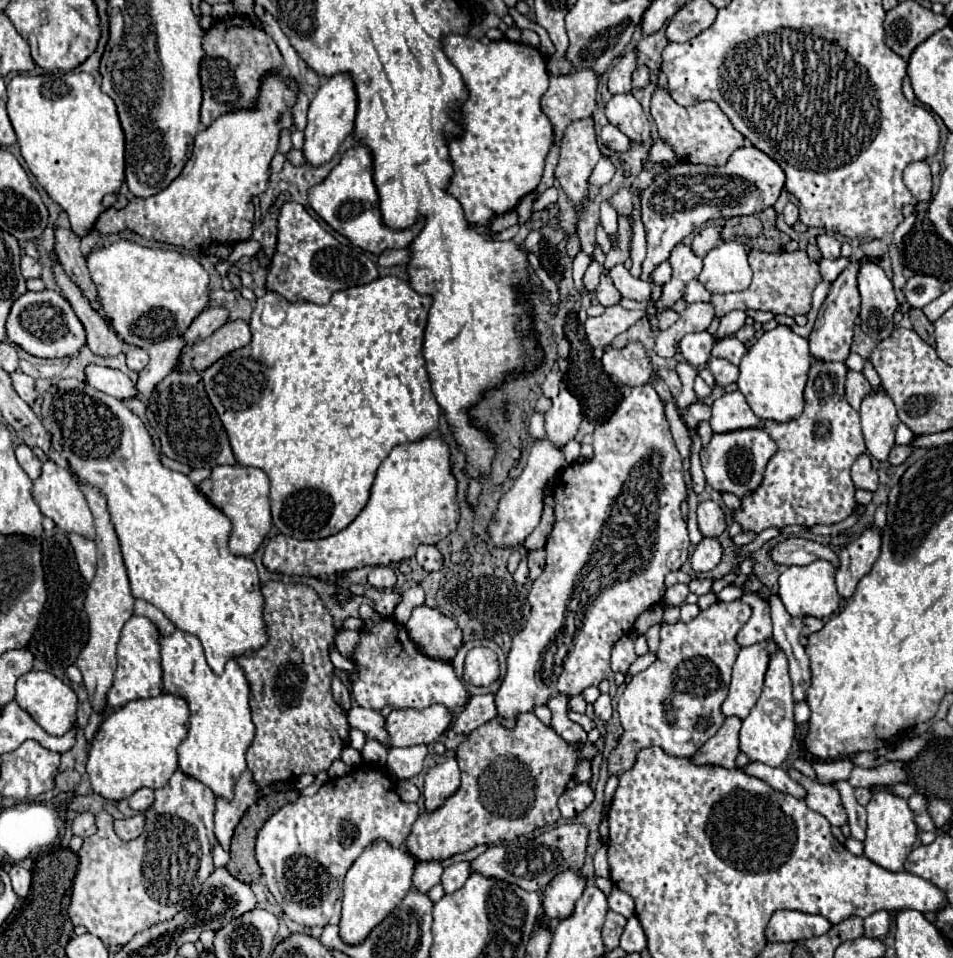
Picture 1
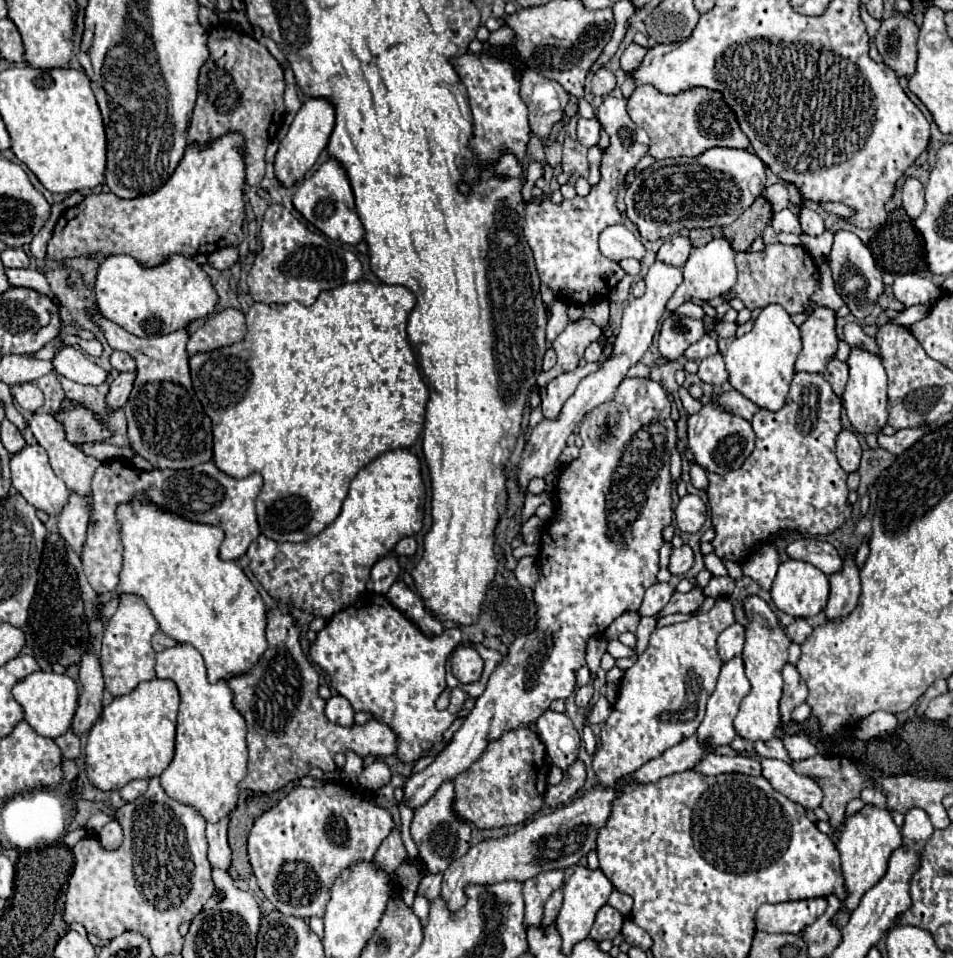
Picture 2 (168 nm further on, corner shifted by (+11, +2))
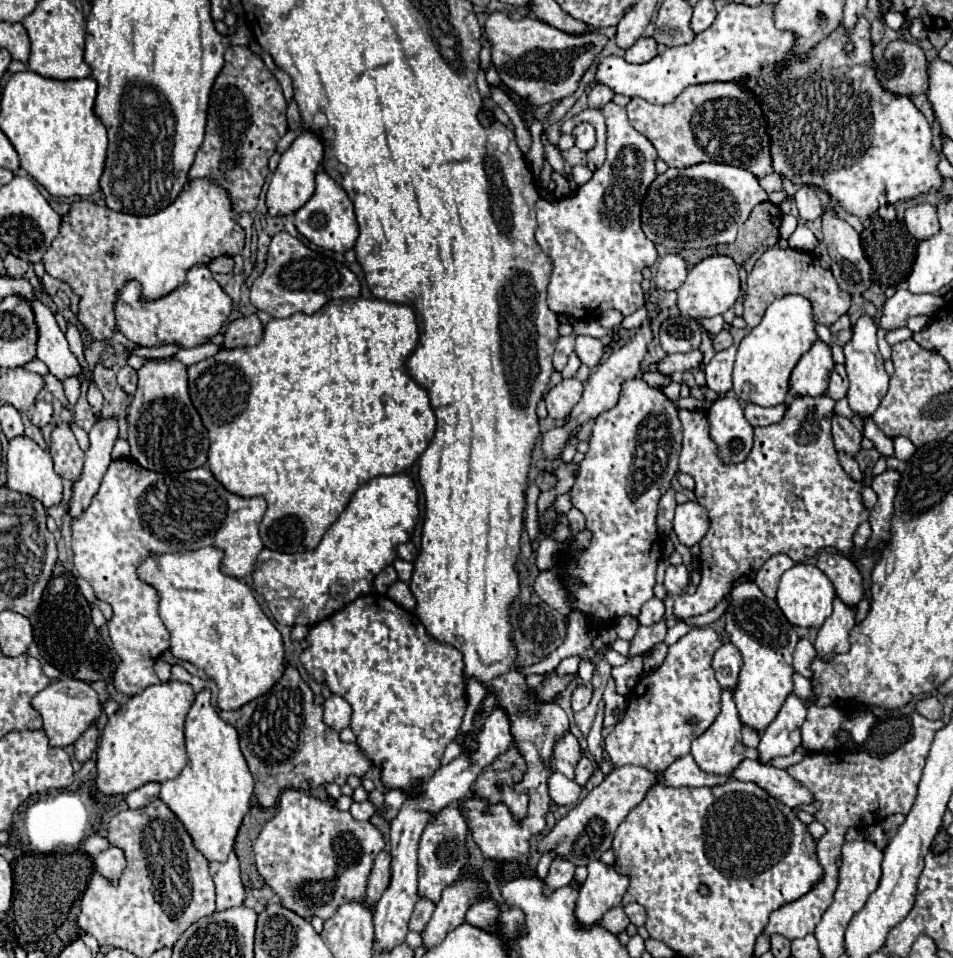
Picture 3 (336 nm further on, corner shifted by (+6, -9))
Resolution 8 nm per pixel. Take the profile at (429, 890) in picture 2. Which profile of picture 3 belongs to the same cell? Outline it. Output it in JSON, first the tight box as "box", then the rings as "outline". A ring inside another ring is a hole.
{"box":[409,896,435,932],"outline":[[[425,896],[419,898],[419,902],[415,904],[415,910],[413,910],[413,916],[409,920],[409,930],[421,932],[425,928],[425,924],[431,920],[433,910],[435,910],[435,904],[431,900],[425,900]]]}

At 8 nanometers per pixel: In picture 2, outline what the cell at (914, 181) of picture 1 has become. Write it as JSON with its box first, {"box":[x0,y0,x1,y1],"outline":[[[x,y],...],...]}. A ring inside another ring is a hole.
{"box":[902,177,924,219],"outline":[[[908,177],[902,185],[902,209],[908,213],[910,219],[920,217],[924,211],[924,187],[918,179]]]}

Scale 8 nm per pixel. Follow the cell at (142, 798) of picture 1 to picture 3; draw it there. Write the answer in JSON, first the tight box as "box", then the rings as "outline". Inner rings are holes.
{"box":[125,782,159,808],"outline":[[[151,782],[151,784],[145,784],[145,786],[129,792],[127,798],[125,798],[125,802],[127,802],[129,808],[145,808],[157,796],[159,796],[159,784],[157,782]]]}

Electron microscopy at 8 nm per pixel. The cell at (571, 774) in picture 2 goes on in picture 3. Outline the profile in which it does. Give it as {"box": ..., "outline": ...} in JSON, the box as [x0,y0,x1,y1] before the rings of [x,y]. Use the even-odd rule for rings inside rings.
{"box":[573,756,593,788],"outline":[[[583,756],[581,762],[579,762],[577,768],[575,768],[575,778],[573,778],[573,782],[583,788],[583,786],[587,784],[587,780],[591,778],[591,772],[593,772],[593,766],[591,766],[591,762]]]}

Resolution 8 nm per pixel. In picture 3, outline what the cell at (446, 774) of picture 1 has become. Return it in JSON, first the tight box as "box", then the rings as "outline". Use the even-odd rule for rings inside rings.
{"box":[419,806,469,902],"outline":[[[459,806],[443,808],[423,830],[419,842],[419,896],[439,902],[443,888],[453,884],[469,862],[469,824]]]}

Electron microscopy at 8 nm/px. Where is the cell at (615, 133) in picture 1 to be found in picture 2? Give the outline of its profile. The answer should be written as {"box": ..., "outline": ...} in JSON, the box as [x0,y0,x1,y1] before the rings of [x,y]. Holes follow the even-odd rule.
{"box":[576,117,600,147],"outline":[[[580,117],[580,119],[578,119],[578,129],[576,129],[576,135],[578,135],[578,141],[580,141],[584,147],[598,145],[600,123],[598,123],[596,119],[584,119],[584,117]]]}

